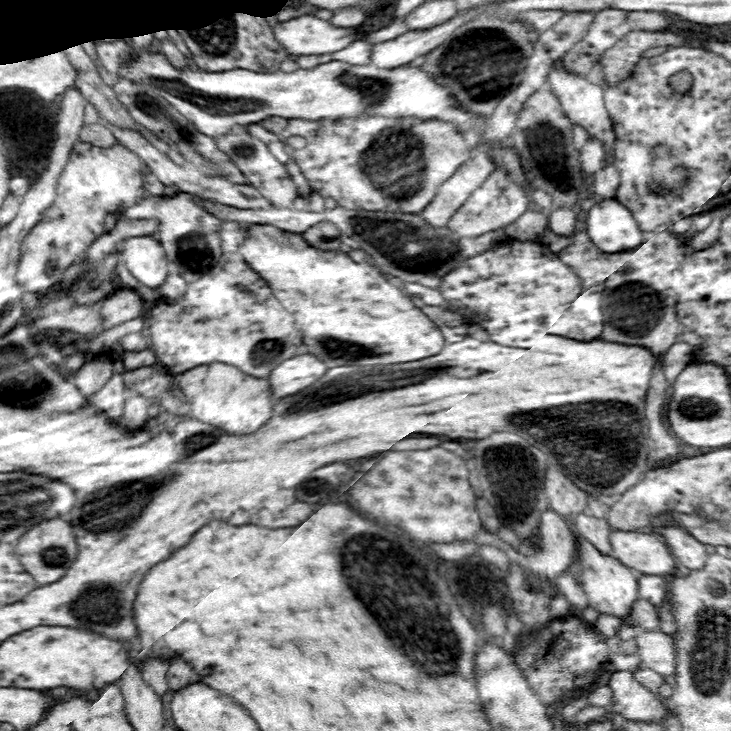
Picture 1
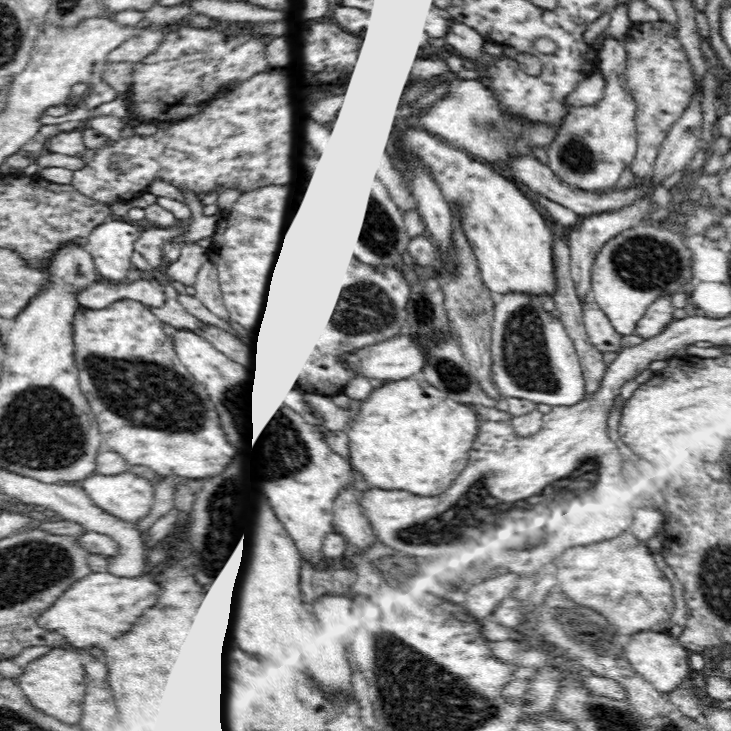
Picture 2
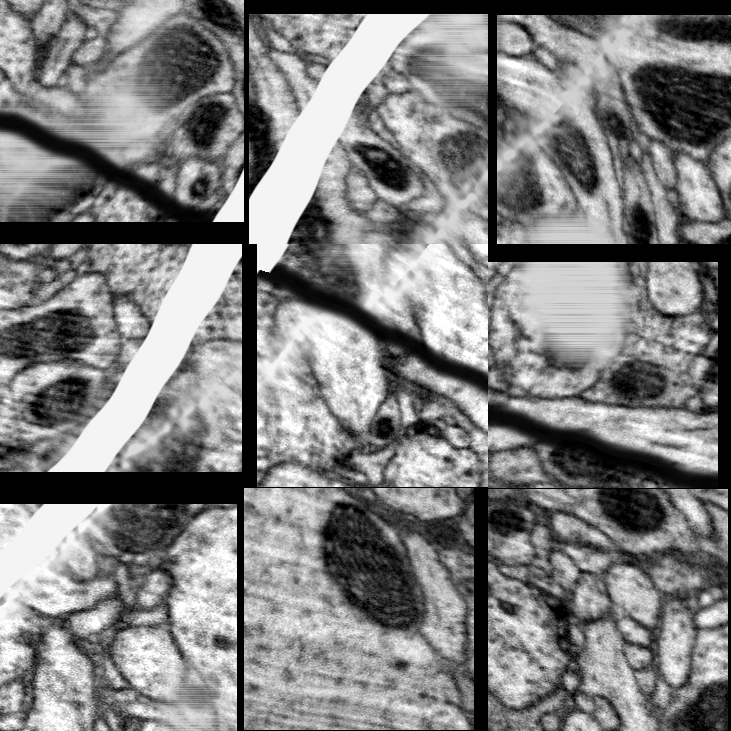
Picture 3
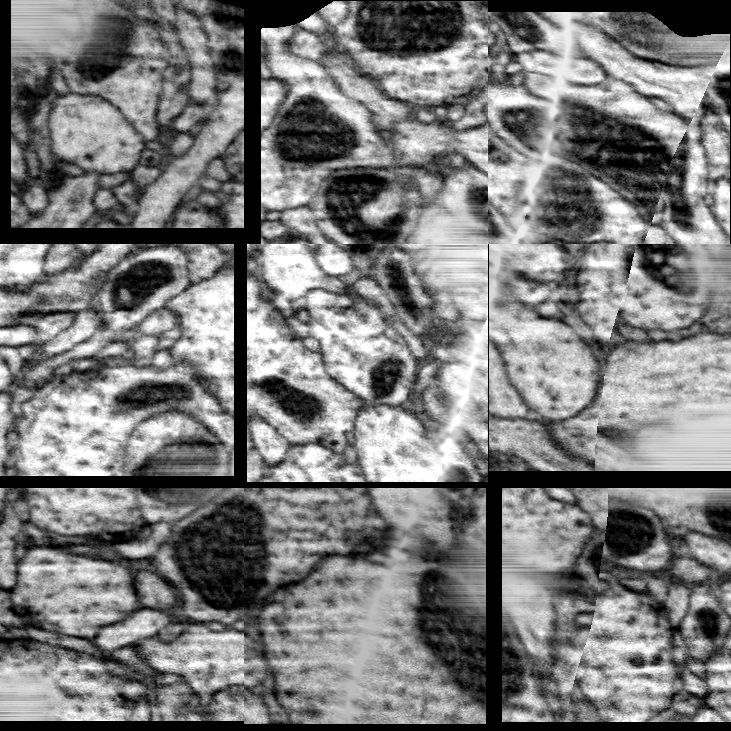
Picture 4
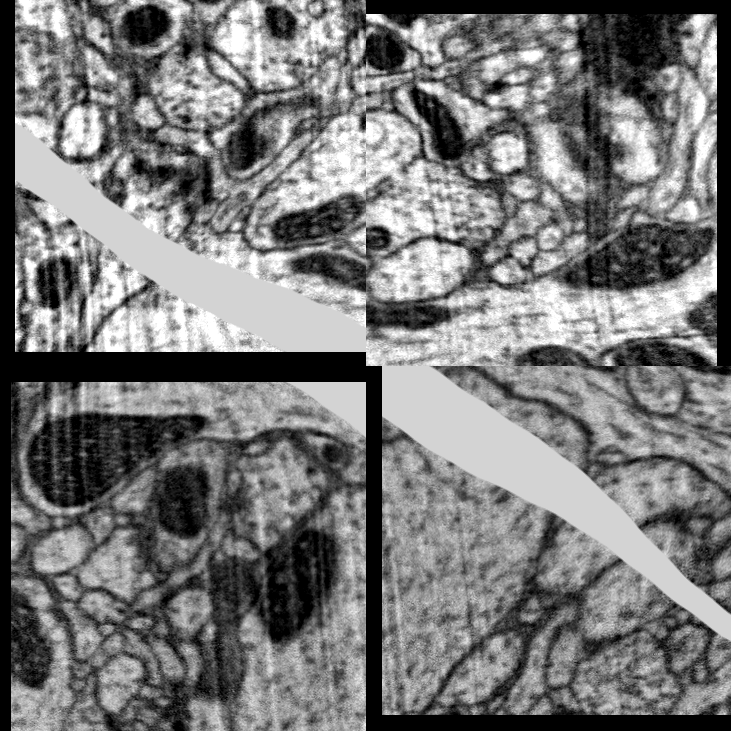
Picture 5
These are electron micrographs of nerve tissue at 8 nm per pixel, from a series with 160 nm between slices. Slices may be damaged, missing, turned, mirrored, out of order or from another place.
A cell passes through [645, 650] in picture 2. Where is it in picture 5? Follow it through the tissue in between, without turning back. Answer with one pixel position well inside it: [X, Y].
[54, 553]

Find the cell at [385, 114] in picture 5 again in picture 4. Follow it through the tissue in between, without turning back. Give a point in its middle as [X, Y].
[557, 376]

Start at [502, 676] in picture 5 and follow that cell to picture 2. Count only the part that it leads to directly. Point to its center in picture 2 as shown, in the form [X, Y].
[53, 682]

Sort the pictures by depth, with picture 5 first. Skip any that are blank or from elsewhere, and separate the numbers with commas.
5, 1, 3, 4, 2

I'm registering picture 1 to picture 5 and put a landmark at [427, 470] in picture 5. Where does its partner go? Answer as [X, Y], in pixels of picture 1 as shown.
[227, 552]

